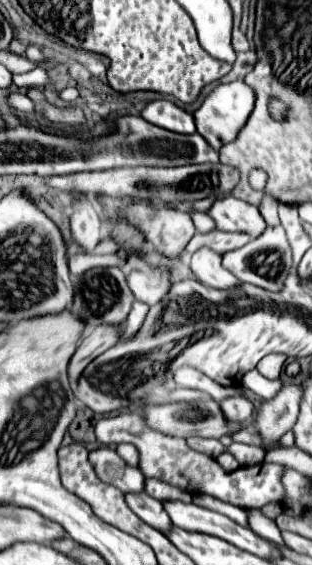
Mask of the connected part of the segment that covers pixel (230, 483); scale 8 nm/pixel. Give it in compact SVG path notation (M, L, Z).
M135 411L135 413L121 413L117 417L103 417L97 421L95 425L95 435L97 435L97 441L105 443L105 445L119 445L119 443L133 443L141 455L141 461L139 461L139 469L143 471L145 477L155 477L155 479L163 479L165 483L169 485L175 485L175 487L181 487L189 493L205 493L205 495L211 495L211 497L217 497L225 503L231 503L231 505L237 505L241 509L261 509L263 505L267 503L283 503L283 497L285 497L285 491L283 491L283 483L281 483L281 475L283 475L283 465L277 465L277 463L259 463L259 465L251 465L251 467L239 467L231 473L225 473L223 467L209 455L205 453L199 453L199 451L193 451L185 439L179 439L179 437L169 437L169 435L159 435L159 431L151 431L145 423L143 423L143 417Z

